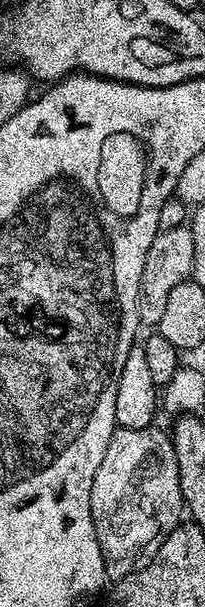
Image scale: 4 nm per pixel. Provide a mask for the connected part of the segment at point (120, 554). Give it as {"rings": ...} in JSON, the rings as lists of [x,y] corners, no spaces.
{"rings":[[[158,427],[115,428],[108,451],[104,451],[100,467],[96,467],[96,479],[92,479],[90,506],[107,578],[127,577],[143,569],[184,517],[171,434],[161,433]]]}

